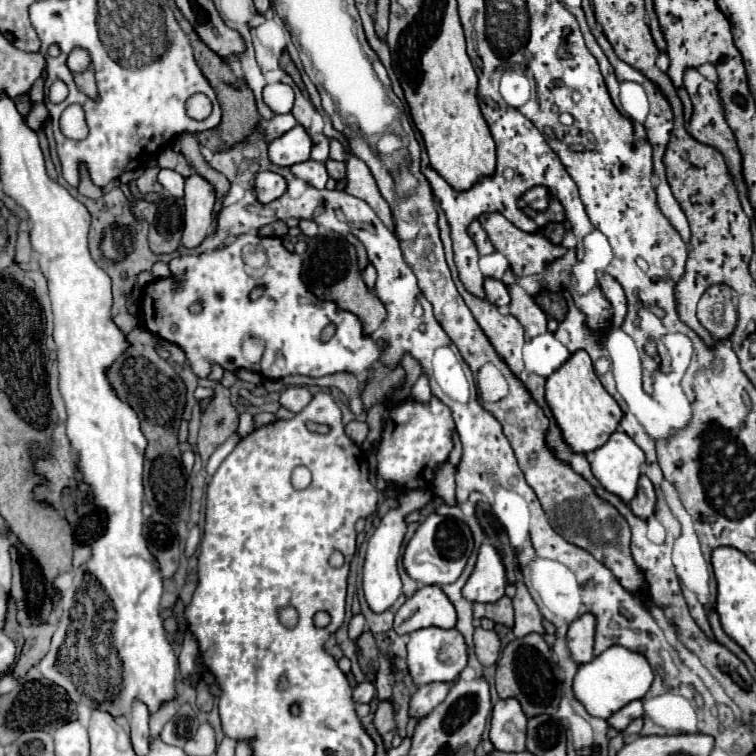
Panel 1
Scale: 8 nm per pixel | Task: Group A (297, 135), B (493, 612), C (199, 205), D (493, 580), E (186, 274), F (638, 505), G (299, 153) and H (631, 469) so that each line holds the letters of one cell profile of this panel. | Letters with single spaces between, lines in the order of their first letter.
A G
B
C
D
E
F
H

